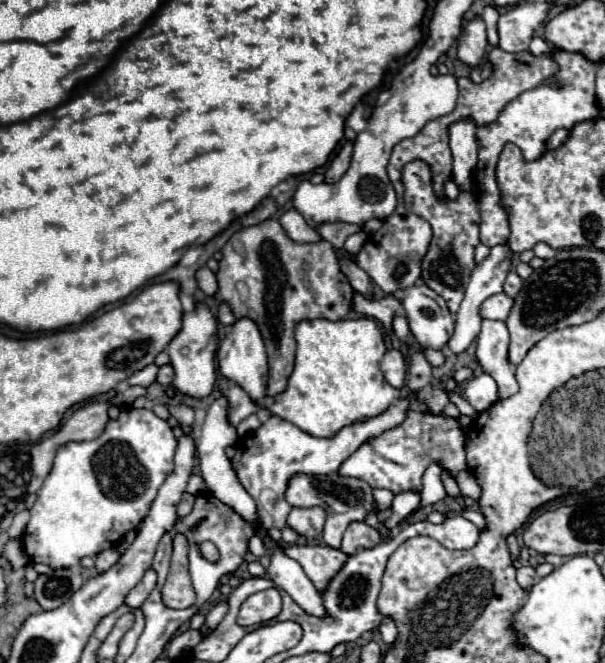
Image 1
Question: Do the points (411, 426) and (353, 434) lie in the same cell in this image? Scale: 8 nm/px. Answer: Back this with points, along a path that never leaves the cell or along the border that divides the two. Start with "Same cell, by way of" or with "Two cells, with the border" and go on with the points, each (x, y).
Two cells, with the border (345, 461), (365, 442), (369, 442), (370, 439), (377, 438), (384, 431), (389, 431), (392, 427), (400, 425), (406, 418), (407, 411)

